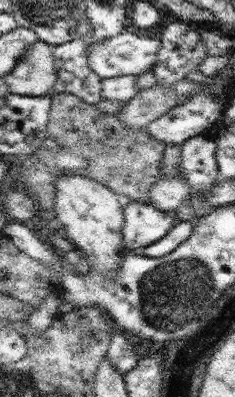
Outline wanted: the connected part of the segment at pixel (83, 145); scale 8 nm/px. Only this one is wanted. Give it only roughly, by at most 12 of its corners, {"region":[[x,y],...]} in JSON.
{"region":[[68,92],[20,177],[54,209],[58,170],[151,204],[165,145]]}

